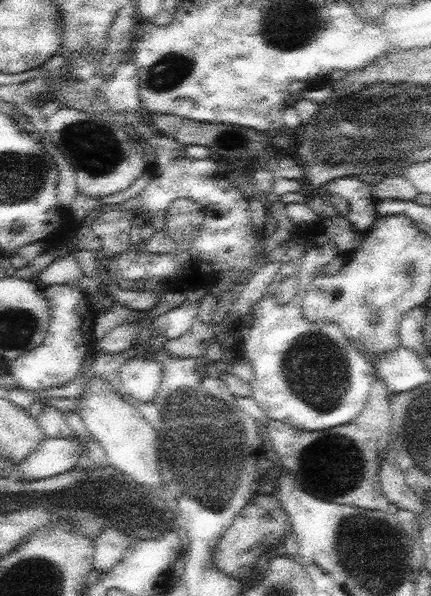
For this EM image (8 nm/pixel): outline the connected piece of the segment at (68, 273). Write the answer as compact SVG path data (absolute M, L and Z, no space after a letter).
M70 252L64 257L54 259L38 276L33 276L30 280L35 281L38 287L45 290L47 287L60 284L77 286L84 277L80 263L74 253Z

